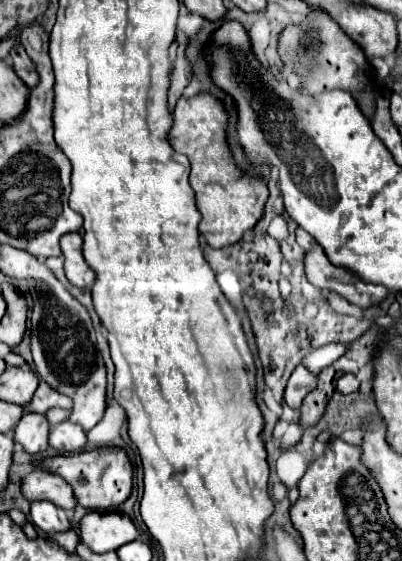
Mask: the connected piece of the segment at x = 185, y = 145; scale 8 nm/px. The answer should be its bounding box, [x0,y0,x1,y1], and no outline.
[168,93,268,247]

